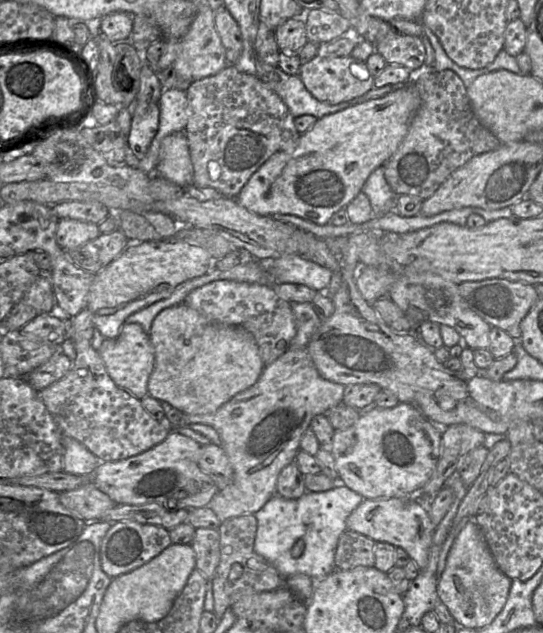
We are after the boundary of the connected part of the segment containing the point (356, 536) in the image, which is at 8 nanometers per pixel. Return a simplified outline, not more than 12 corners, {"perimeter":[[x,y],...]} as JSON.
{"perimeter":[[345,530],[338,540],[335,569],[373,567],[375,543]]}

